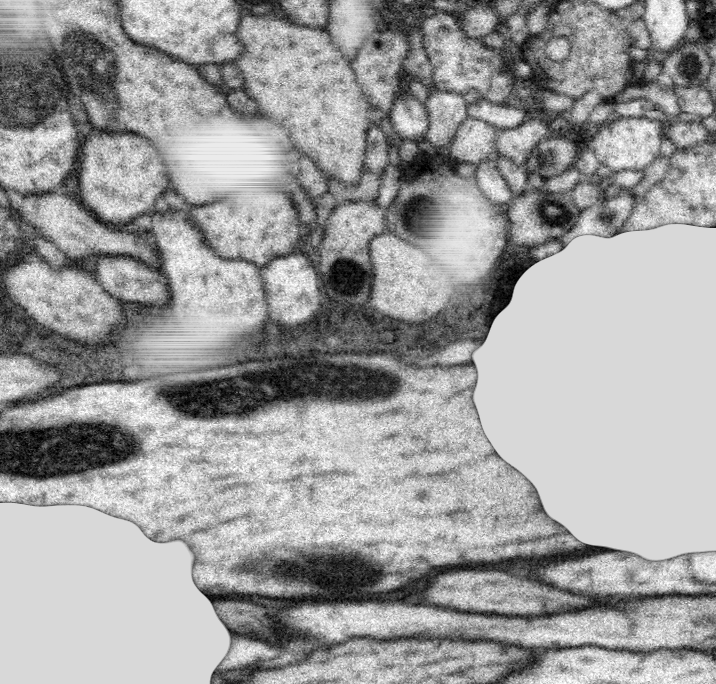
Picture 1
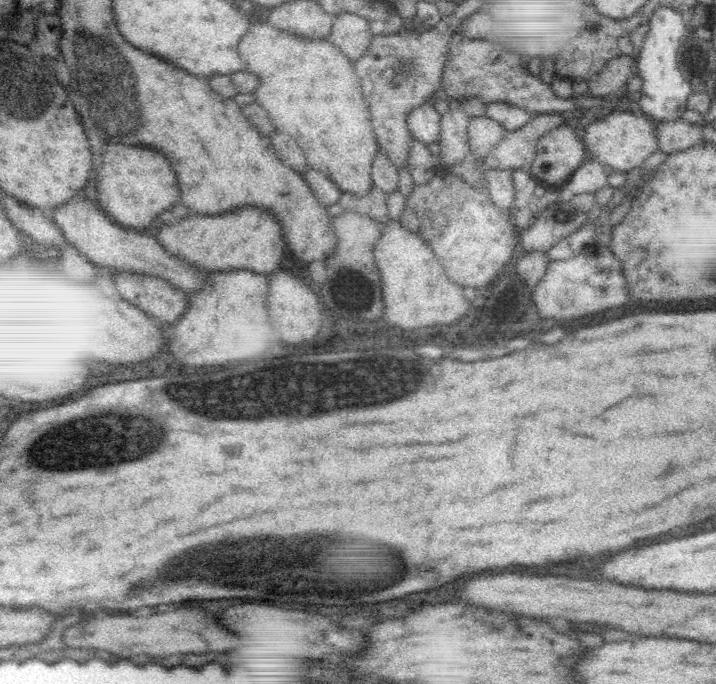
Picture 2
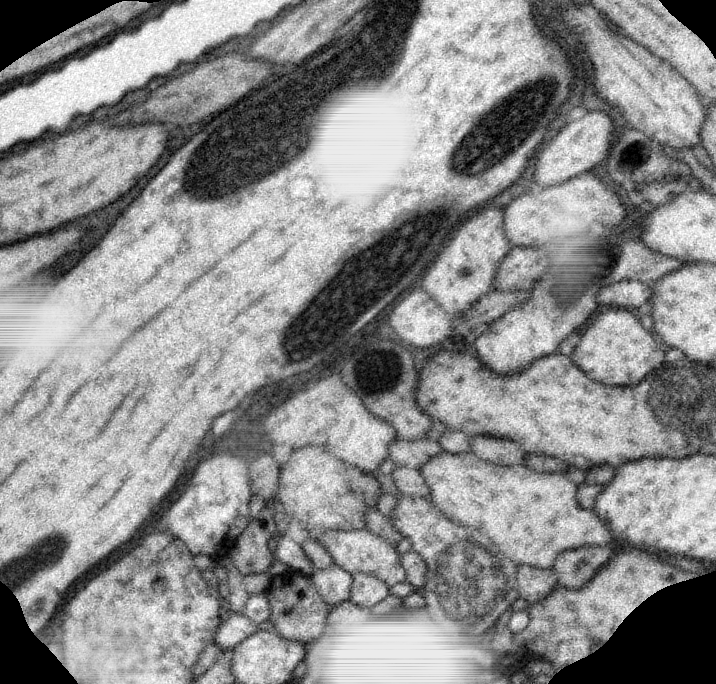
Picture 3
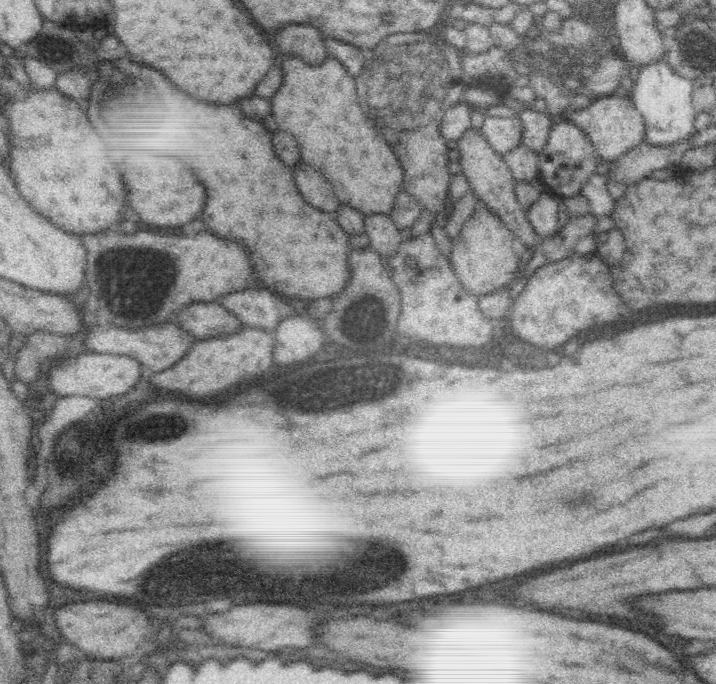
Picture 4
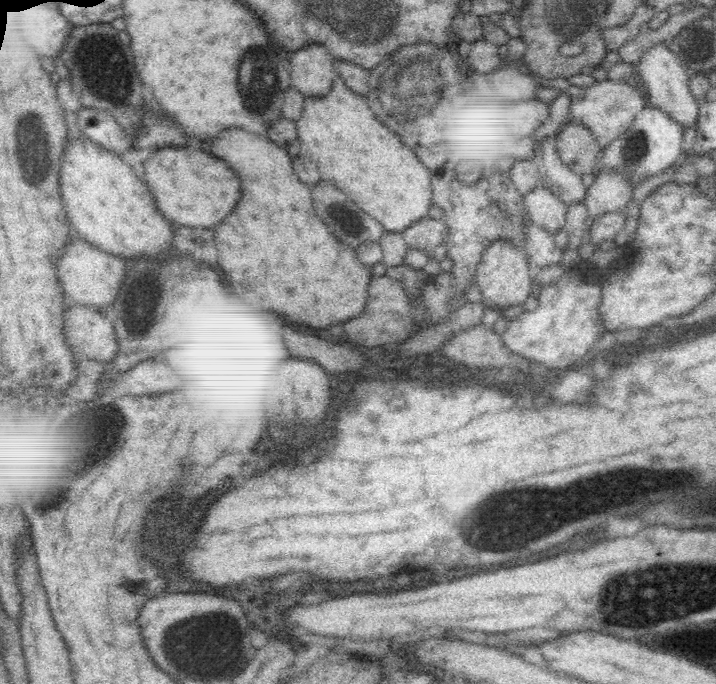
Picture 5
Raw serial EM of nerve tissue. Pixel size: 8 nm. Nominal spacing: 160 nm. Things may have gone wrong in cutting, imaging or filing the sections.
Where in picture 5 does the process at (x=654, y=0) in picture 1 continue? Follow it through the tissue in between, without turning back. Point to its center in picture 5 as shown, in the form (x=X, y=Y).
(x=654, y=142)

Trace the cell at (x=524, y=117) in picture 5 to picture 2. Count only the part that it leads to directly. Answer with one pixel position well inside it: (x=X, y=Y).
(x=484, y=135)

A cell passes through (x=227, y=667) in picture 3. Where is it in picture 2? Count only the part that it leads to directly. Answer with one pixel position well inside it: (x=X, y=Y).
(x=673, y=136)

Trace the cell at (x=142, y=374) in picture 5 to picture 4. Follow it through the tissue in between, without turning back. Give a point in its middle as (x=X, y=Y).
(x=93, y=375)

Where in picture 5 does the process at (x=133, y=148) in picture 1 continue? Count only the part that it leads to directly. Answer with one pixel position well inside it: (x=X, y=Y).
(x=192, y=188)

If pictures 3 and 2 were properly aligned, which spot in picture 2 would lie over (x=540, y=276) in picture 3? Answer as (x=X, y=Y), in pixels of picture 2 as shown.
(x=171, y=292)

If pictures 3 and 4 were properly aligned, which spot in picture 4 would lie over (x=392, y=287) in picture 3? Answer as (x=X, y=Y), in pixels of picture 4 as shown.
(x=299, y=368)

